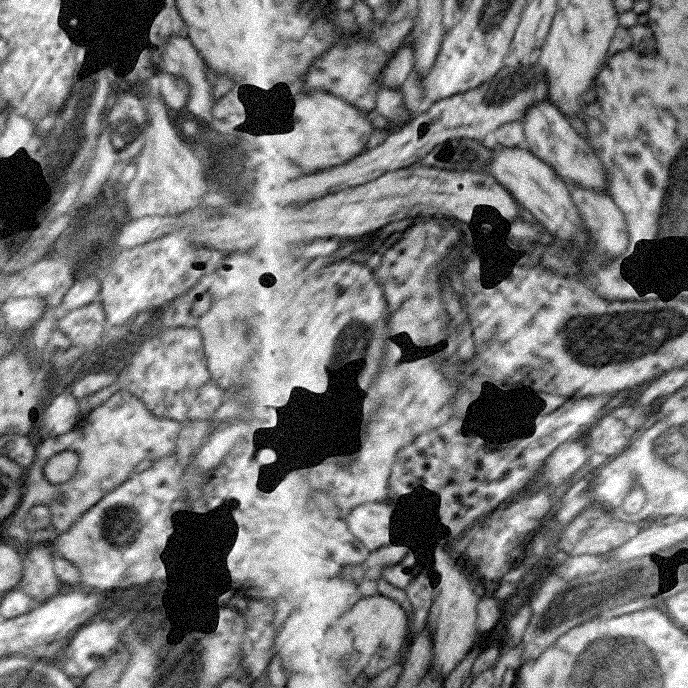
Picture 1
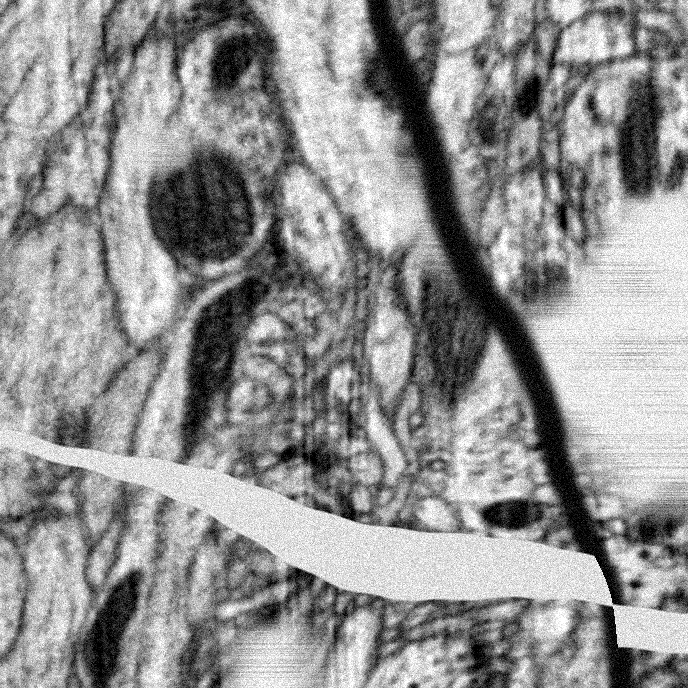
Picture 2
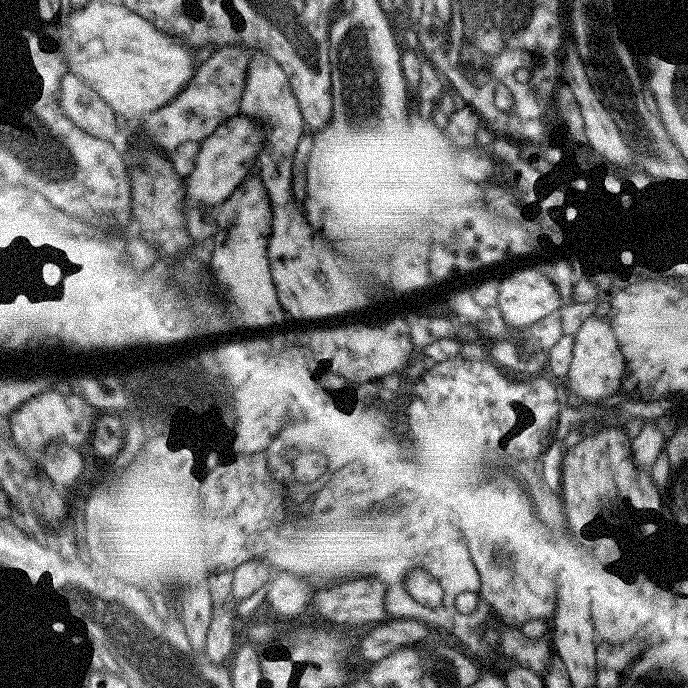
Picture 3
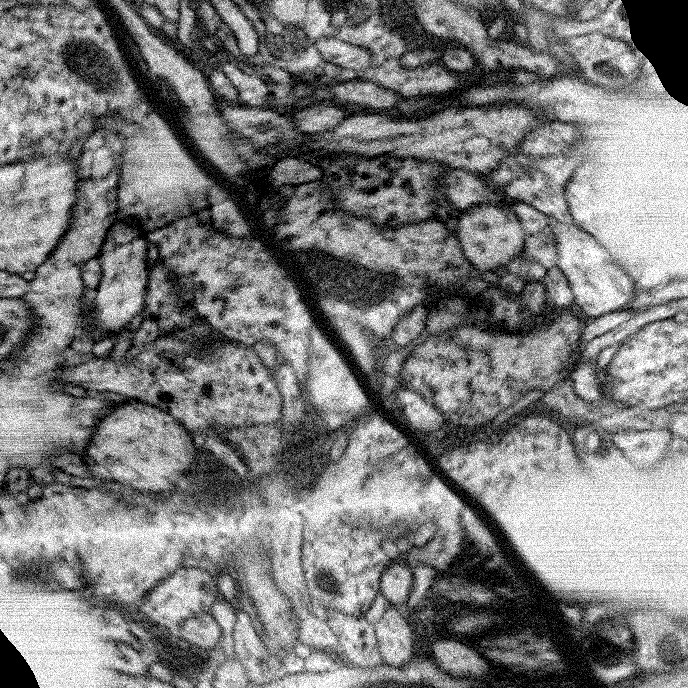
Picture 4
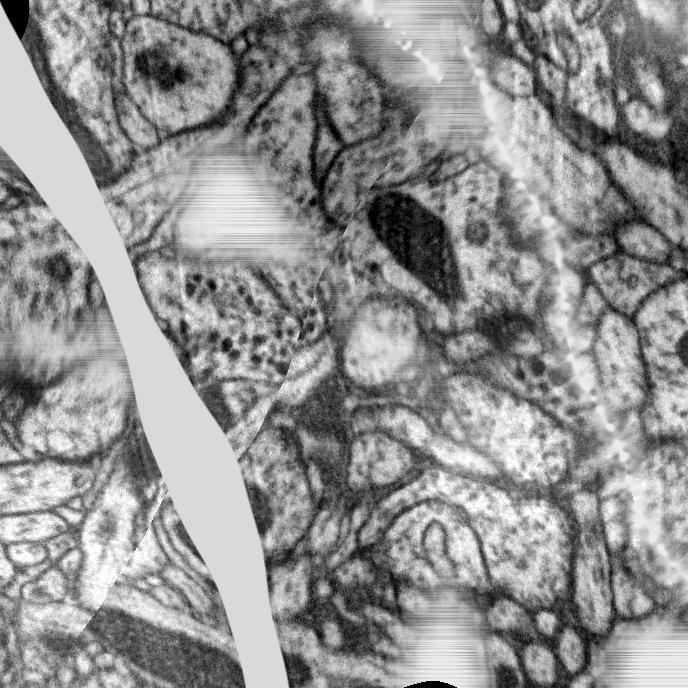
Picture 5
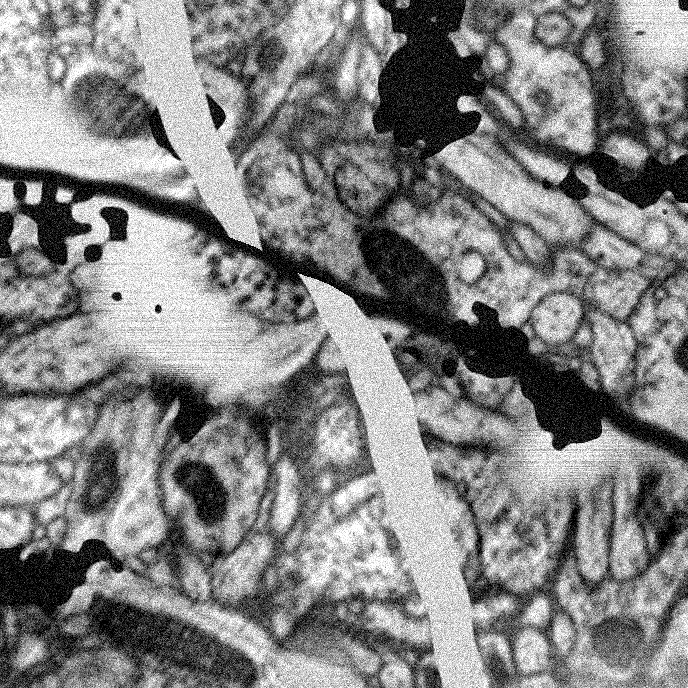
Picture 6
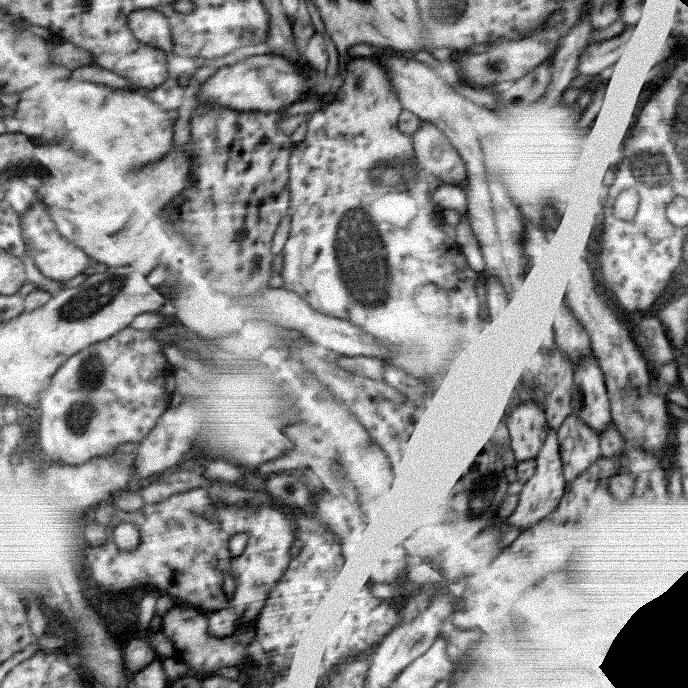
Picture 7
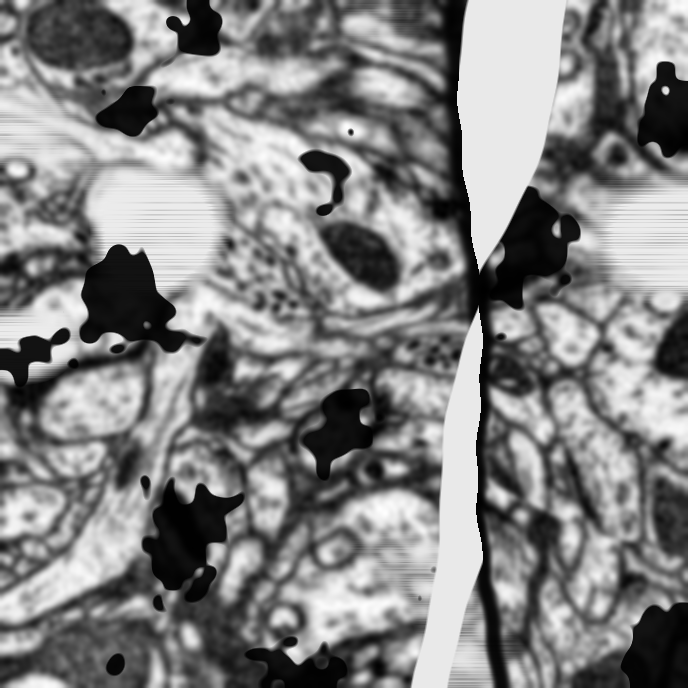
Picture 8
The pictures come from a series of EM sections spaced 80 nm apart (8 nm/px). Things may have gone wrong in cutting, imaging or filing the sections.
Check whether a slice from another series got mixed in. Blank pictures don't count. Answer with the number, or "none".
2

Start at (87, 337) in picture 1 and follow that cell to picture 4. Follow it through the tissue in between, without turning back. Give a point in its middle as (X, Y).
(397, 582)

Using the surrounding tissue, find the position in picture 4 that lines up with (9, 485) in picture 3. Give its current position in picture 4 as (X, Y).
(160, 660)

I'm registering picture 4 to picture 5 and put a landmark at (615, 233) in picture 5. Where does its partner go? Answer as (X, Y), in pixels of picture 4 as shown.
(501, 149)

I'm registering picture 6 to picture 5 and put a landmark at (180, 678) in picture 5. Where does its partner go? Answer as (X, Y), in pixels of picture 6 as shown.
(162, 658)

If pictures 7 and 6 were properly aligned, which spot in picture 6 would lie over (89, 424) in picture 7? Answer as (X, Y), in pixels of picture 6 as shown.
(226, 505)

